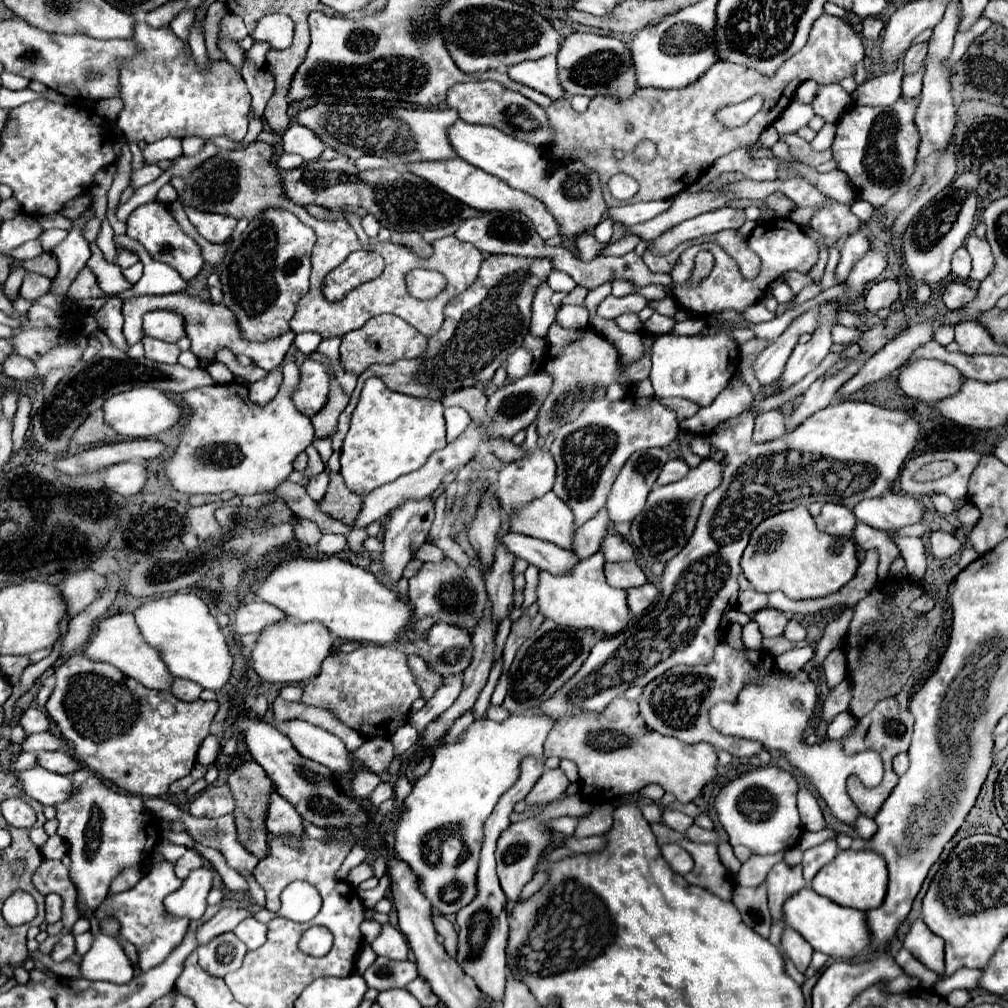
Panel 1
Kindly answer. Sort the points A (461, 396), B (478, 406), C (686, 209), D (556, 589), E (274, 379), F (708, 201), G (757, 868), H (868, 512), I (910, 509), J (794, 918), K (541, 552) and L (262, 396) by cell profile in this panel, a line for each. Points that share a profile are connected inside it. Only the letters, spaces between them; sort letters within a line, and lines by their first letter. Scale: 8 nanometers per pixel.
A B
C F
D
E L
G
H I
J
K

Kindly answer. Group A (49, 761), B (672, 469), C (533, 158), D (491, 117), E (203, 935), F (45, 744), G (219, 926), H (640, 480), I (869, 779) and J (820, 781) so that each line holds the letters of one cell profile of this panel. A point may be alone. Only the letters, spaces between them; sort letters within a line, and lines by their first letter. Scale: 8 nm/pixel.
A
B
C
D
E G
F
H
I J

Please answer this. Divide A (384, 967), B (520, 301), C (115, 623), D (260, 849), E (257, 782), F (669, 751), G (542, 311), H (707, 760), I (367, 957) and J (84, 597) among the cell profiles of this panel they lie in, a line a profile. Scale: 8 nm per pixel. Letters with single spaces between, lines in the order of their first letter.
A
B
C
D E
F H
G
I
J

